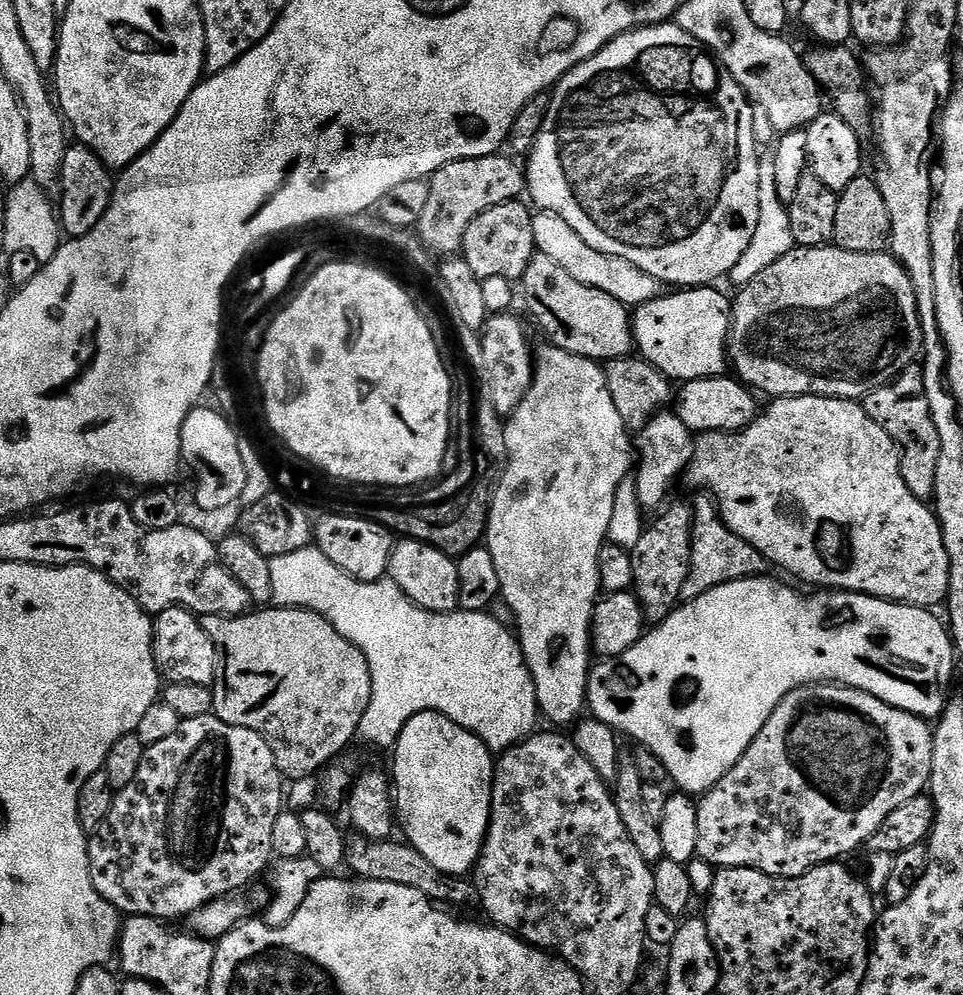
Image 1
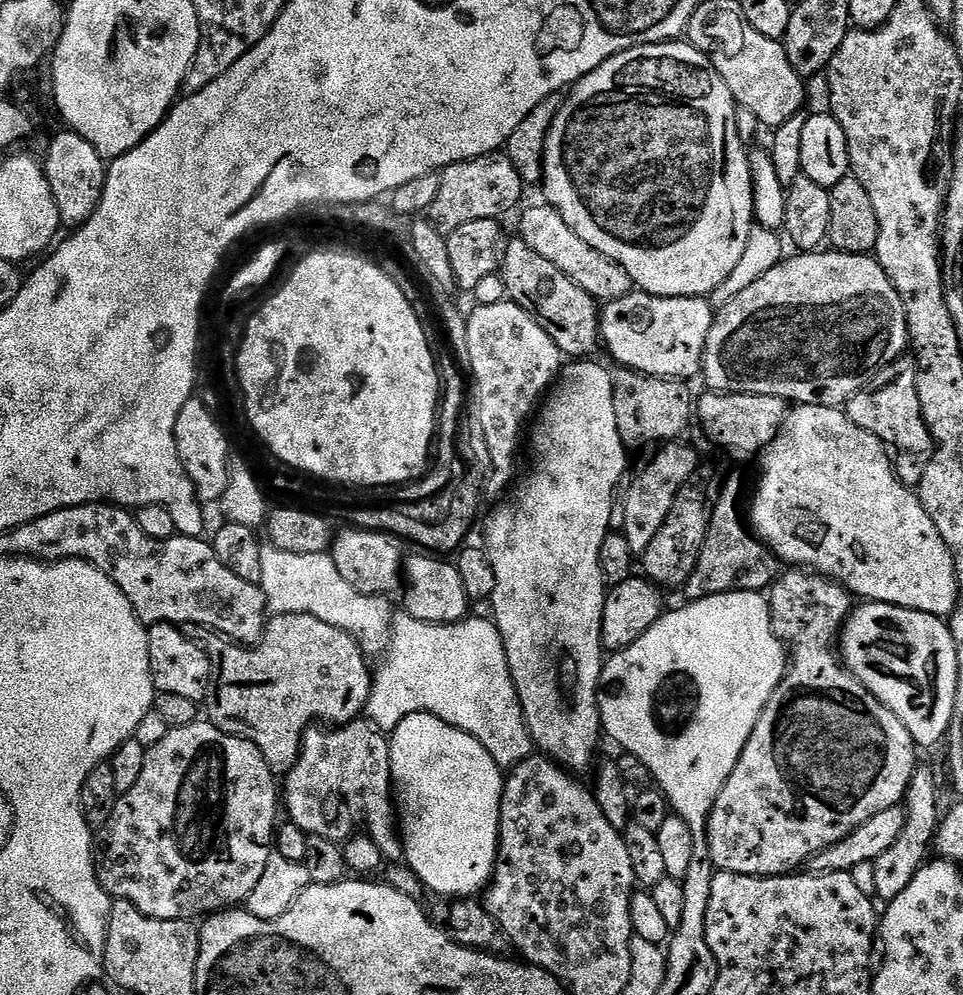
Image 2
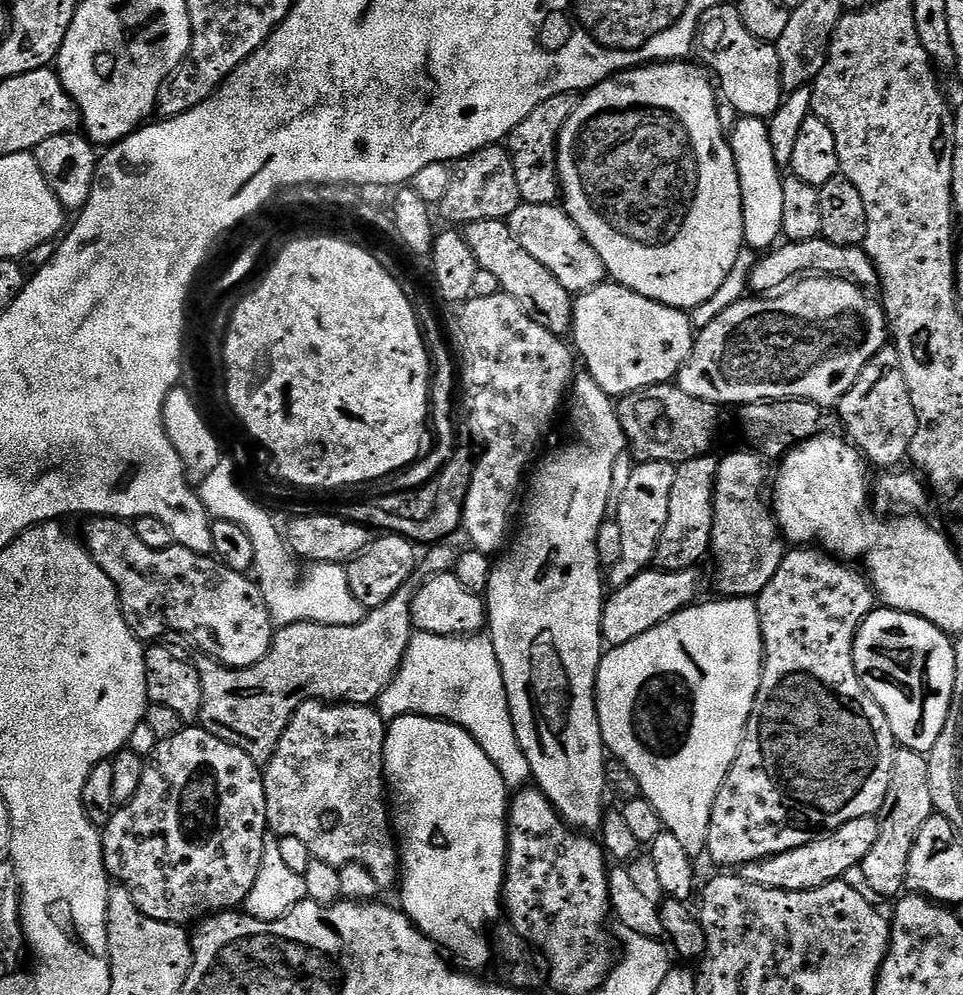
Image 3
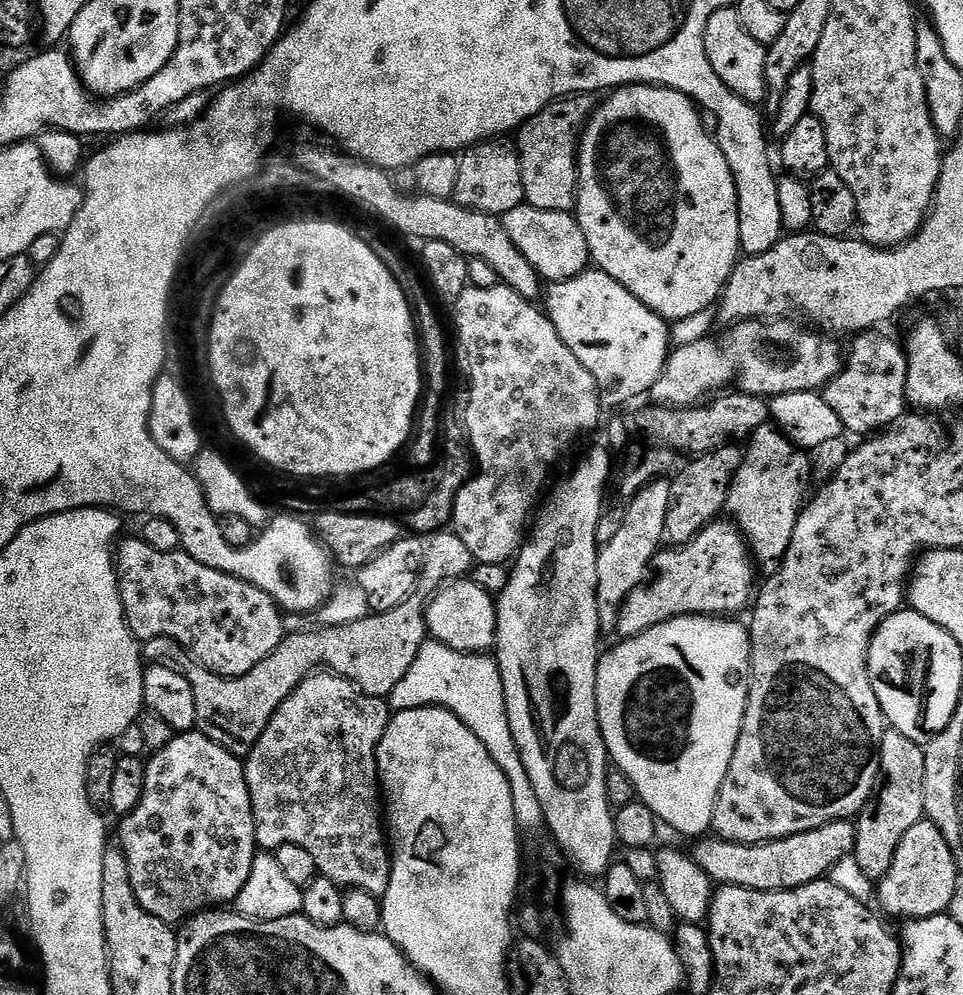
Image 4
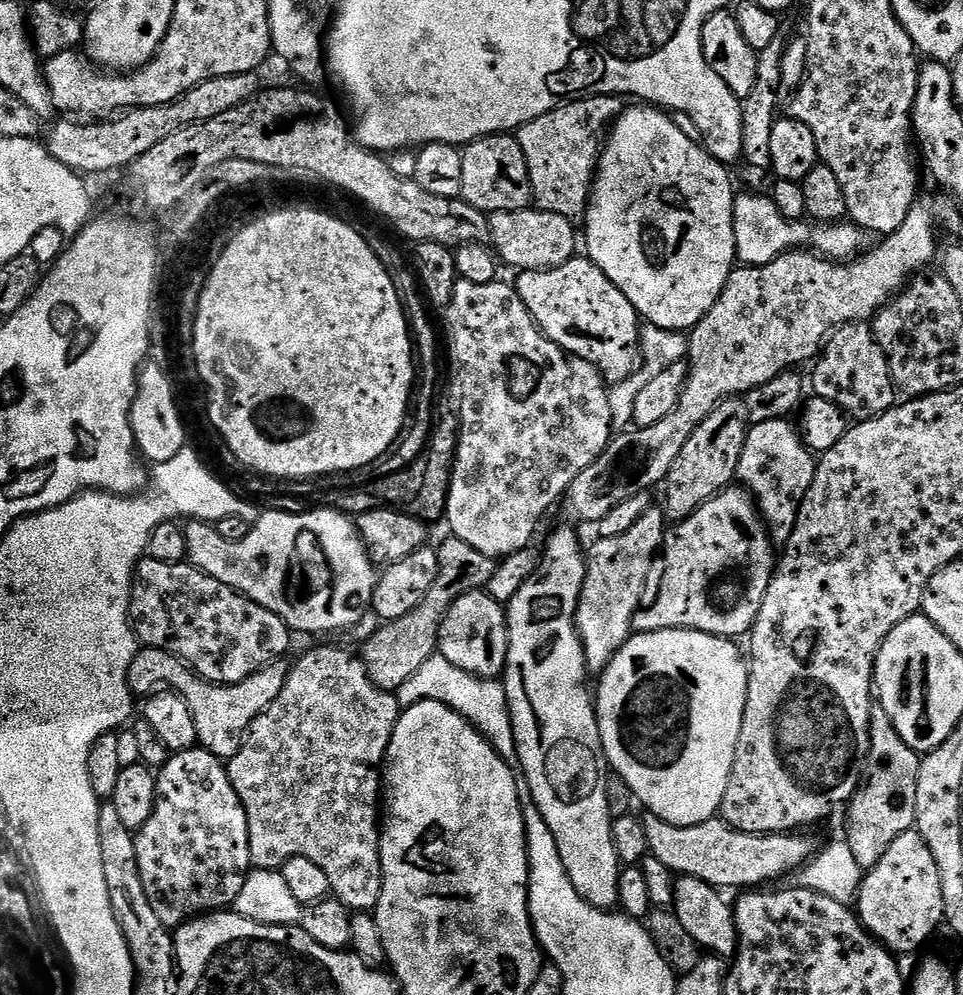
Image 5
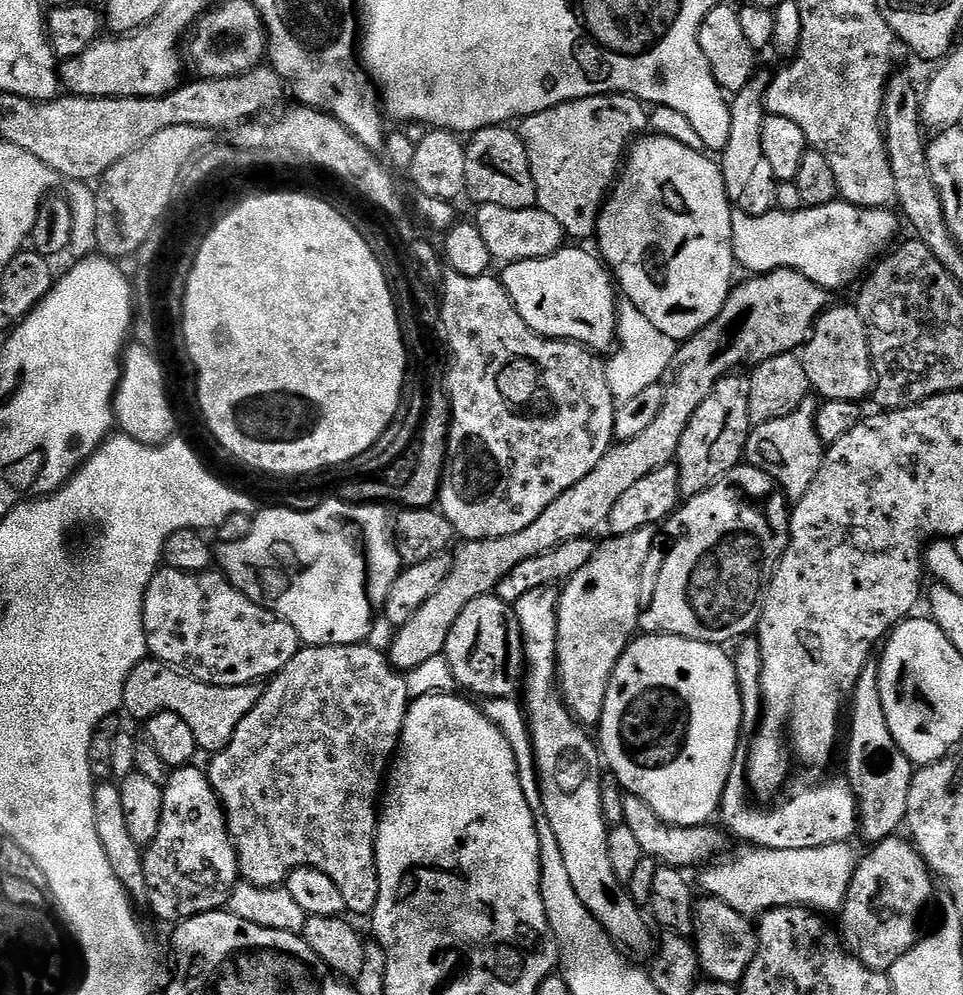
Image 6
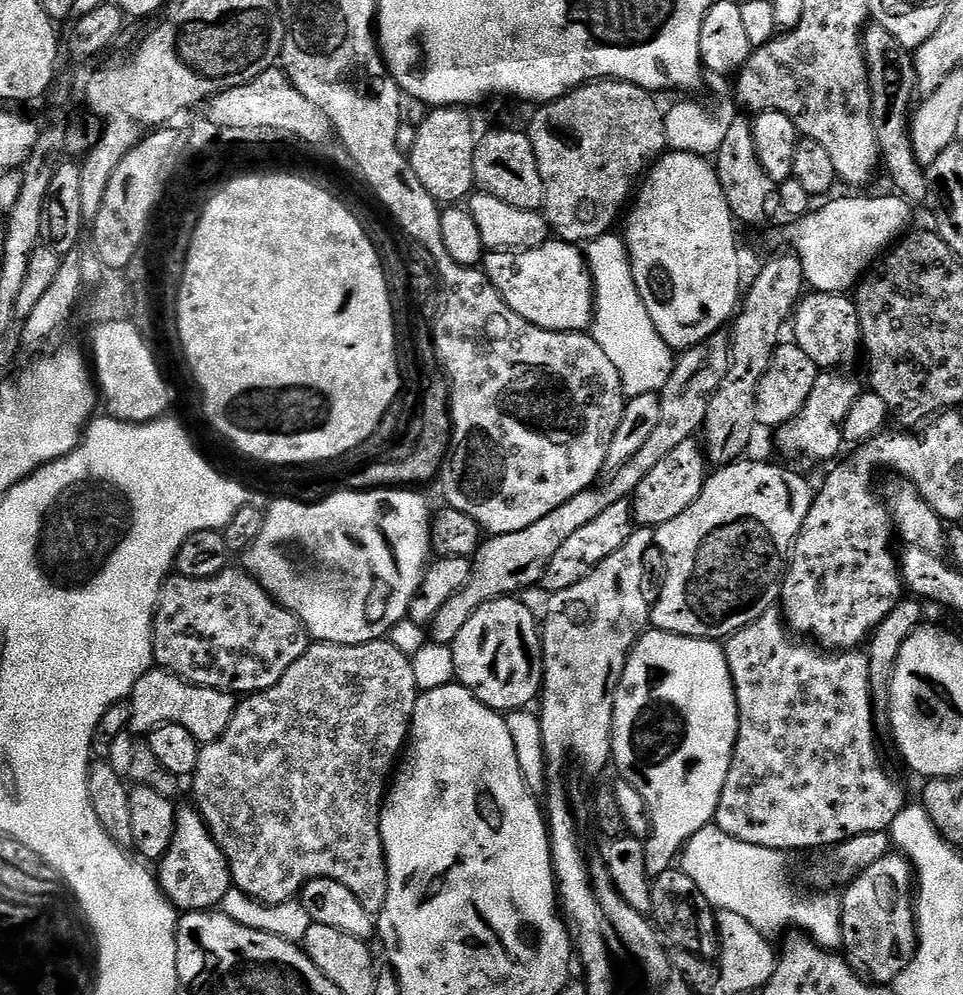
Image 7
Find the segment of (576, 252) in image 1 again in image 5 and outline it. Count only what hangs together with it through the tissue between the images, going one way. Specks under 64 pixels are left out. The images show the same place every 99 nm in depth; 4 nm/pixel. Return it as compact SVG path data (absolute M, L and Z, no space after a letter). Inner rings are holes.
M535 206L520 212L494 212L488 221L490 244L497 257L515 270L557 268L577 255L578 228L562 214L541 212Z

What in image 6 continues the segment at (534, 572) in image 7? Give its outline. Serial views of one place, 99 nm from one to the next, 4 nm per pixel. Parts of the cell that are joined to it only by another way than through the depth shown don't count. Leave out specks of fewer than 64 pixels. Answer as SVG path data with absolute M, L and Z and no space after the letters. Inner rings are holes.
M779 268L777 272L752 274L733 287L726 298L718 318L710 326L702 326L698 334L683 341L677 347L676 361L670 369L670 375L663 385L664 401L658 418L638 434L638 438L613 443L608 452L566 494L562 494L536 521L530 522L526 530L518 534L506 534L502 538L485 540L464 540L455 545L451 553L452 569L446 576L446 582L422 602L418 614L395 629L396 637L392 645L386 648L386 655L393 668L401 673L413 672L422 662L441 655L444 643L462 610L474 598L495 593L498 582L526 558L534 558L543 552L549 552L568 540L582 540L591 537L592 532L603 529L608 523L610 510L622 498L622 493L634 486L640 479L646 478L653 470L673 463L682 438L682 430L694 418L694 410L706 402L706 394L723 376L735 373L743 364L760 365L764 360L778 354L796 352L807 341L812 325L829 307L829 293L819 288L806 274L789 268Z

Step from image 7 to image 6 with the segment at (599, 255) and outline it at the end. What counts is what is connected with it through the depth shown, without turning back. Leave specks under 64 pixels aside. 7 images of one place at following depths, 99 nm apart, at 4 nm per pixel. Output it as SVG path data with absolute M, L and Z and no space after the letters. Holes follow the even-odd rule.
M624 302L619 305L616 321L616 364L608 364L608 381L617 405L630 402L630 398L638 398L646 386L660 384L669 375L673 362L676 361L677 341L671 340L638 306Z

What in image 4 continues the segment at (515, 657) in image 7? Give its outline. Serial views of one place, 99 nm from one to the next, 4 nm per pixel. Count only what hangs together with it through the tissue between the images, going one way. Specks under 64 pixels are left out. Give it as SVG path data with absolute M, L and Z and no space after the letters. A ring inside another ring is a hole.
M470 578L444 585L424 609L428 635L459 652L487 653L496 647L496 600Z

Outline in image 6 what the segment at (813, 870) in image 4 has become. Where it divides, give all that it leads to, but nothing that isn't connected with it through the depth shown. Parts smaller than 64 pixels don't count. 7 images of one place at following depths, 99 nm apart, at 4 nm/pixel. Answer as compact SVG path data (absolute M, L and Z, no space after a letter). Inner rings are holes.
M631 794L623 797L621 812L624 815L622 822L626 826L630 826L630 831L634 833L638 846L642 846L645 857L651 858L661 865L689 870L688 868L694 867L695 864L707 865L709 861L719 857L725 851L725 849L723 850L725 833L719 827L712 828L711 823L689 828L675 827L667 824L662 818L658 818L658 814L654 814L654 810L650 810L650 806L645 800L640 800Z

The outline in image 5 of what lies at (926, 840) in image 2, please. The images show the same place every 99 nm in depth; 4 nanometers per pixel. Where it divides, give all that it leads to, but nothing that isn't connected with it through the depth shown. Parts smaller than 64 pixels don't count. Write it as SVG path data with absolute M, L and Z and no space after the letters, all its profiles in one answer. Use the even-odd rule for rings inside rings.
M873 707L868 723L868 757L864 759L860 785L846 805L848 821L842 833L861 870L873 868L882 854L890 850L890 842L894 842L898 834L915 829L921 759L921 753L915 752L898 734L886 710Z

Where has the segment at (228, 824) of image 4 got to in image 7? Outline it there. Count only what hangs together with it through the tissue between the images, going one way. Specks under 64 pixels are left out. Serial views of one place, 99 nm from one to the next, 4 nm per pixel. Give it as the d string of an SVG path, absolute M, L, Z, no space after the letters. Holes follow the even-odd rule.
M181 807L176 814L172 841L154 868L156 883L172 907L185 912L207 912L220 906L227 892L234 888L228 860L217 846L208 823L195 807Z

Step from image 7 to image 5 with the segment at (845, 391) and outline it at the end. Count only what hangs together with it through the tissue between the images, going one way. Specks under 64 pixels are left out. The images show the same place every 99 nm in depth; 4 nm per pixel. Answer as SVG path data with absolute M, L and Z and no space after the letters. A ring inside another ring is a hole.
M783 419L752 424L736 471L736 480L748 489L760 519L768 529L768 536L776 546L787 544L790 534L794 534L800 507L806 498L806 490L810 490L810 482L814 482L818 463L797 425L788 423L792 422Z

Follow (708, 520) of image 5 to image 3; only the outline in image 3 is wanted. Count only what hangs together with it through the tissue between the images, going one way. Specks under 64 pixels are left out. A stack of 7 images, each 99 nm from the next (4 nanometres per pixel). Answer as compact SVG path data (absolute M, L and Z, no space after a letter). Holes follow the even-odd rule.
M687 568L681 572L665 572L649 570L640 572L626 586L615 589L605 599L602 610L602 626L600 635L605 645L617 648L642 634L646 630L654 630L662 622L666 622L683 608L697 603L700 592L699 571Z

